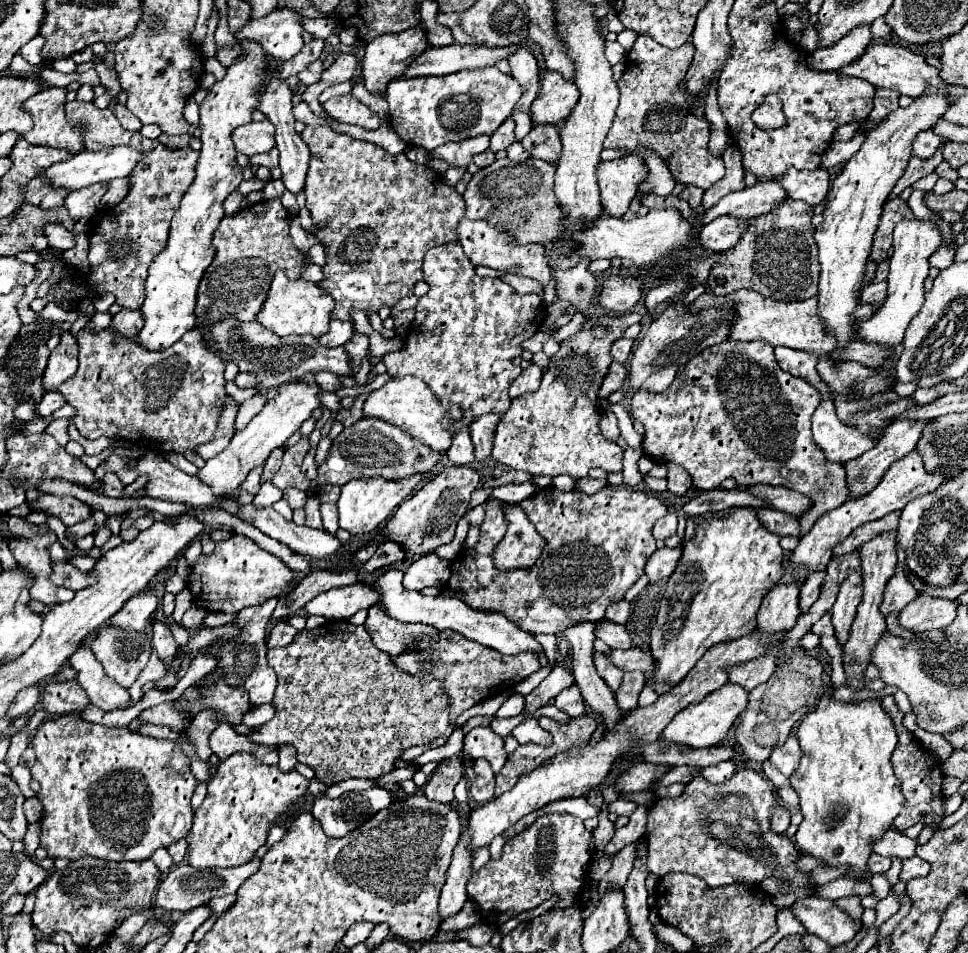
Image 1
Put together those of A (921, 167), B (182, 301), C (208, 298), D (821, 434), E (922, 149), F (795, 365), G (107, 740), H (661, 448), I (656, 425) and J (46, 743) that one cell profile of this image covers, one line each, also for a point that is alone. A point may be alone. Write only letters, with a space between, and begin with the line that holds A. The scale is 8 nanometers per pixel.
A
B
C
D
E
F
G J
H I

